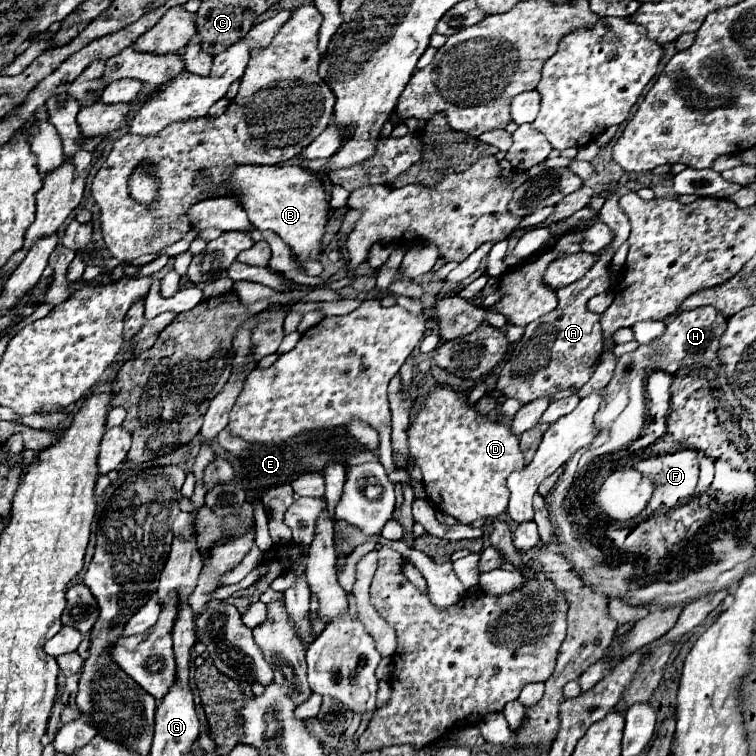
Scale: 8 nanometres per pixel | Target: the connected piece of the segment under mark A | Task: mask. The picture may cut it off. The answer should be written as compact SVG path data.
M610 186L608 198L598 212L598 218L616 234L608 250L604 250L596 262L596 266L572 286L560 288L558 298L560 304L556 310L552 310L546 316L540 316L536 322L530 322L526 326L526 334L518 344L512 346L510 356L502 368L502 374L498 378L496 388L504 392L508 398L516 398L522 404L528 404L542 396L552 396L560 390L568 388L582 388L590 376L594 374L600 354L602 354L602 328L600 328L600 314L594 314L586 308L588 300L596 294L602 294L610 288L608 282L608 270L606 264L612 260L614 252L620 248L622 242L628 240L630 234L630 222L624 210L618 206L620 196L616 194L616 188Z

